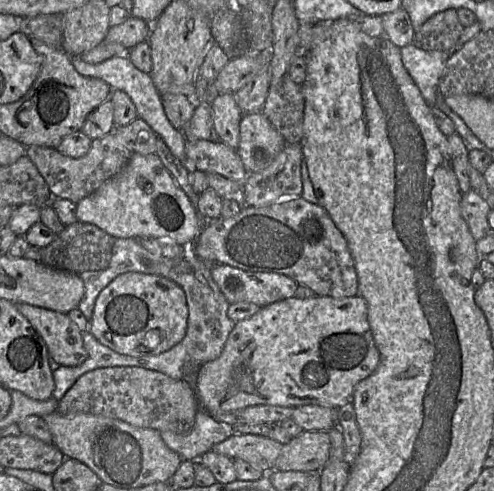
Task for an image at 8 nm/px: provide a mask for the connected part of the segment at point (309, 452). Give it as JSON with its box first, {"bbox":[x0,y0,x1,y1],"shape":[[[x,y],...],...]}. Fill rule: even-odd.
{"bbox":[275,431,331,471],"shape":[[[303,431],[283,445],[275,470],[320,471],[329,461],[331,439],[329,431]]]}

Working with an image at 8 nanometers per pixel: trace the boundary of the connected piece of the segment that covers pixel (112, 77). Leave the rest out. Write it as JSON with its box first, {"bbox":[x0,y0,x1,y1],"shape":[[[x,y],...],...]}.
{"bbox":[72,55,186,162],"shape":[[[126,55],[113,56],[98,64],[84,62],[77,56],[72,57],[72,64],[79,74],[101,79],[109,84],[112,89],[125,92],[133,101],[138,118],[143,119],[153,129],[181,162],[185,162],[186,137],[182,130],[176,129],[167,118],[161,95],[156,89],[150,74],[136,68]]]}

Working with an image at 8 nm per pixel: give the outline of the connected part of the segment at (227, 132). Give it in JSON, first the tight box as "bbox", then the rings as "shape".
{"bbox":[210,94,243,150],"shape":[[[219,94],[210,104],[213,123],[219,141],[233,150],[239,145],[240,122],[243,113],[233,94]]]}

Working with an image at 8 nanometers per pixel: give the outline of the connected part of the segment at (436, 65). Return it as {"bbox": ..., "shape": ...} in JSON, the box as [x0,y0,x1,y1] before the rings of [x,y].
{"bbox":[401,43,450,106],"shape":[[[414,43],[401,49],[403,65],[429,106],[437,101],[437,86],[445,63],[450,54],[443,51],[427,51],[418,48]]]}

